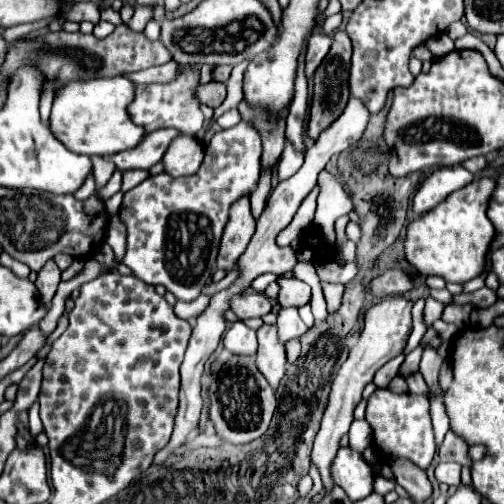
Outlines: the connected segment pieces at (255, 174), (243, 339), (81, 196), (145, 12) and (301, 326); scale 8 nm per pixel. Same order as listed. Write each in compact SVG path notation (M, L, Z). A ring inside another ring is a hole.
M242 120L234 128L220 130L210 138L210 142L204 146L202 166L196 174L186 178L172 178L162 172L150 176L136 188L128 190L120 206L120 218L128 228L128 248L122 264L132 268L136 278L144 280L146 284L152 286L162 284L178 300L190 302L198 298L202 284L206 284L212 278L220 238L228 222L228 210L232 202L236 202L240 196L250 194L260 180L260 154L262 154L260 132L250 122Z
M234 322L232 328L224 336L224 346L230 348L232 354L240 356L254 356L258 350L256 332L250 330L244 322Z
M90 174L90 176L88 176L88 180L84 180L84 186L80 186L80 190L76 190L76 194L74 194L74 196L76 196L78 200L86 200L86 198L88 198L88 196L92 196L95 191L96 186L94 185L94 176Z
M140 6L140 8L134 10L134 16L128 20L128 26L132 28L132 32L142 32L150 18L152 18L152 8Z
M282 308L278 314L276 328L278 328L278 340L282 344L286 344L288 340L298 340L308 332L308 326L302 322L296 308Z

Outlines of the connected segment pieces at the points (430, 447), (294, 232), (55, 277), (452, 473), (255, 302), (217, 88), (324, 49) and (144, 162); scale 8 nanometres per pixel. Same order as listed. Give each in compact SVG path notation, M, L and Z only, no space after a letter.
M378 388L370 398L368 398L368 410L366 410L366 420L370 422L374 430L374 448L380 454L380 458L388 456L402 456L418 464L422 470L428 468L428 464L434 458L434 434L432 434L432 422L428 414L428 398L426 396L416 396L416 394L402 394L396 396L388 392L386 388Z
M314 186L314 190L310 192L308 198L304 198L304 202L300 204L298 212L296 212L296 218L292 218L292 222L278 234L278 242L284 246L292 244L294 240L298 240L312 224L314 220L314 210L316 210L316 198L318 198L318 186Z
M48 260L46 266L38 272L38 280L36 280L36 290L40 294L40 302L46 310L50 308L58 282L60 282L60 268L54 264L54 260Z
M440 462L436 466L436 480L438 482L446 482L448 486L458 486L460 484L460 472L462 472L460 464Z
M244 292L244 294L238 294L232 298L232 312L240 318L240 320L246 320L246 318L262 318L266 316L270 310L272 310L272 302L260 294L260 292Z
M208 82L196 90L196 96L200 98L202 104L210 108L218 108L226 98L226 86L220 82Z
M314 32L308 40L308 54L306 54L306 76L312 78L314 70L320 66L320 62L324 60L324 56L328 54L332 44L330 36L324 36L320 32Z
M156 130L148 136L144 136L144 140L140 140L140 146L120 152L120 154L106 156L106 160L114 162L118 170L134 170L134 168L148 170L162 160L162 156L174 136L178 136L176 130Z

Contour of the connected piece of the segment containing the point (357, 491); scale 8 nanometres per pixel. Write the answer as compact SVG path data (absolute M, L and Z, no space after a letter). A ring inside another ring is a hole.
M352 448L338 450L332 462L332 478L336 486L342 486L352 502L358 502L374 492L374 476L376 472L366 462L366 458L360 456L360 452Z

